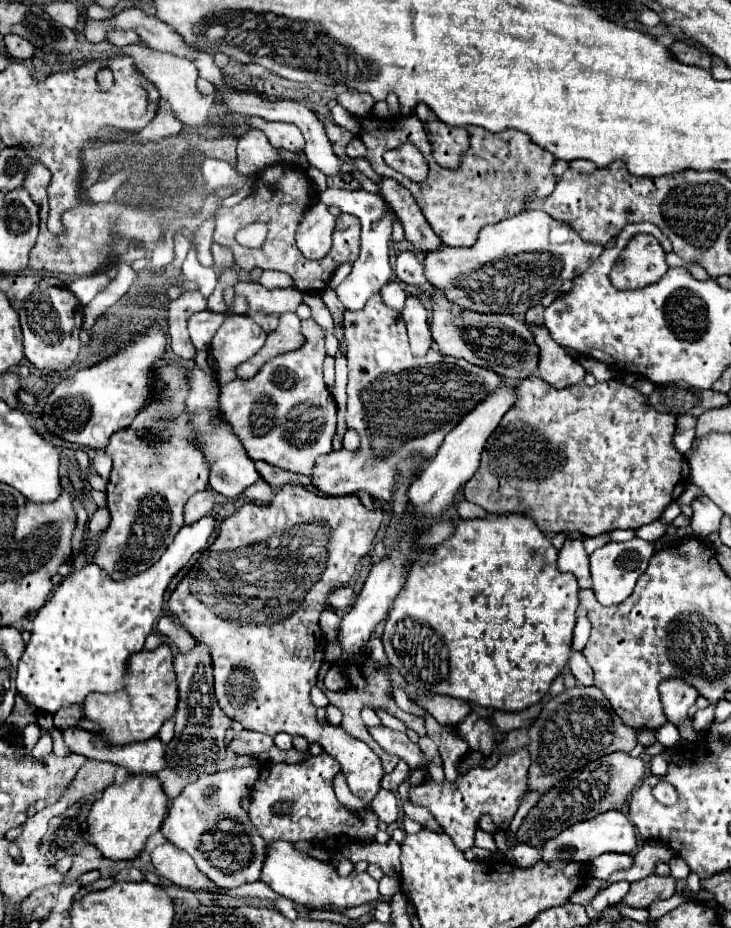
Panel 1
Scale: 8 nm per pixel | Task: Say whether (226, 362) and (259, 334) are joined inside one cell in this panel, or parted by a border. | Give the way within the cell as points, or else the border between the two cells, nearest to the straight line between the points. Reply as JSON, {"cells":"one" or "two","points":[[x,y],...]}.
{"cells":"one","points":[[246,348]]}

